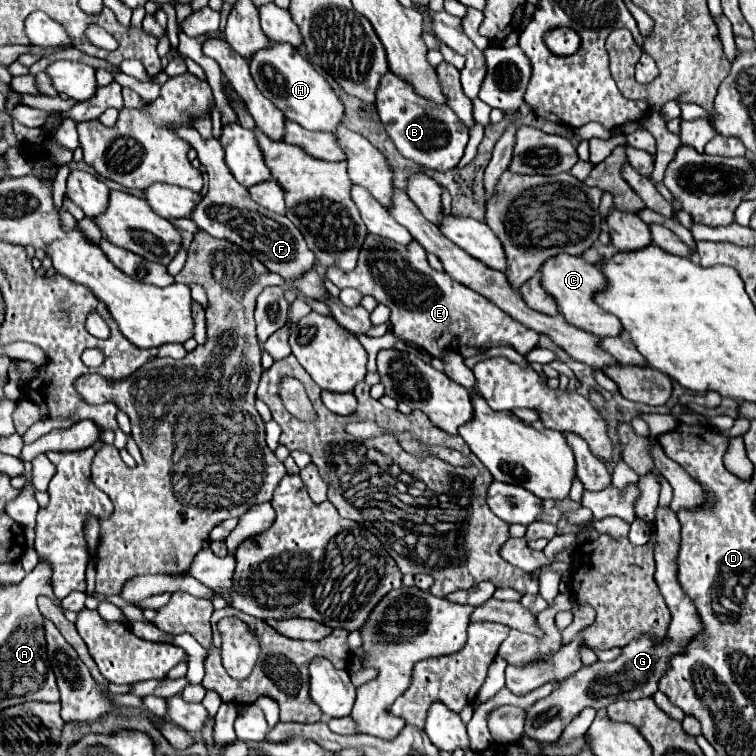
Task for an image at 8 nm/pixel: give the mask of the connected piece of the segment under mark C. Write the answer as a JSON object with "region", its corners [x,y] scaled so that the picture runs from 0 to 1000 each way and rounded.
{"region":[[[741,336],[741,339],[733,339],[730,344],[722,344],[720,354],[714,354],[714,357],[717,357],[717,376],[720,376],[722,386],[728,386],[733,392],[741,413],[746,415],[746,421],[754,429],[791,444],[794,450],[802,444],[820,444],[823,442],[820,423],[812,415],[804,415],[802,410],[796,410],[786,399],[786,392],[804,378],[804,370],[791,352],[775,347],[767,339]]]}

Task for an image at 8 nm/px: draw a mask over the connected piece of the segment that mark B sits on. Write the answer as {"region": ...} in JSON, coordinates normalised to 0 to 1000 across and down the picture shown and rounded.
{"region":[[[511,95],[497,119],[497,140],[511,175],[519,180],[532,206],[574,225],[595,225],[614,206],[619,190],[619,169],[590,138],[566,135],[545,122],[545,114],[526,106],[519,95]]]}

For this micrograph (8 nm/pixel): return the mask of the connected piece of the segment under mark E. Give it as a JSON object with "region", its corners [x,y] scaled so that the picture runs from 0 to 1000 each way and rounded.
{"region":[[[487,310],[481,328],[476,331],[474,352],[466,360],[437,354],[431,368],[447,381],[471,381],[484,392],[495,392],[503,402],[516,407],[516,431],[521,442],[569,471],[582,471],[595,460],[603,447],[608,455],[643,460],[659,452],[672,452],[685,468],[696,471],[712,458],[712,439],[696,434],[685,423],[664,413],[653,399],[627,386],[624,381],[603,373],[590,360],[577,360],[566,344],[563,331],[548,317],[540,328],[519,323],[505,312]]]}

